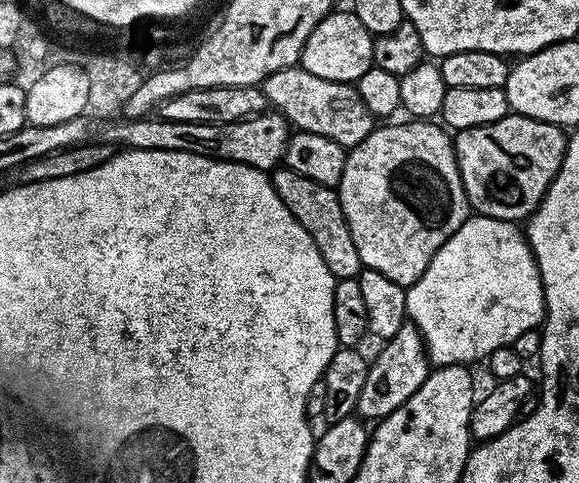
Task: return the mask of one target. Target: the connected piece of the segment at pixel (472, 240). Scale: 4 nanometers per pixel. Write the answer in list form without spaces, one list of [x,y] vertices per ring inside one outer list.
[[[471,215],[435,251],[427,271],[405,291],[408,320],[421,332],[425,340],[425,352],[434,366],[463,365],[469,361],[484,362],[499,347],[512,345],[523,331],[538,328],[545,320],[545,288],[539,275],[535,255],[529,246],[529,238],[520,224]]]

